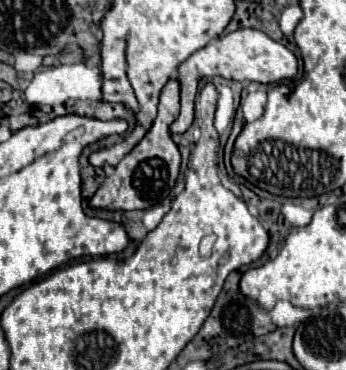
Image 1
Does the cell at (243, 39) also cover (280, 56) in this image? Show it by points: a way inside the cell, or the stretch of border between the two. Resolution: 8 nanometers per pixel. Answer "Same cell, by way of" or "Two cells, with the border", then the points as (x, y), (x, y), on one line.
Same cell, by way of (262, 42)

